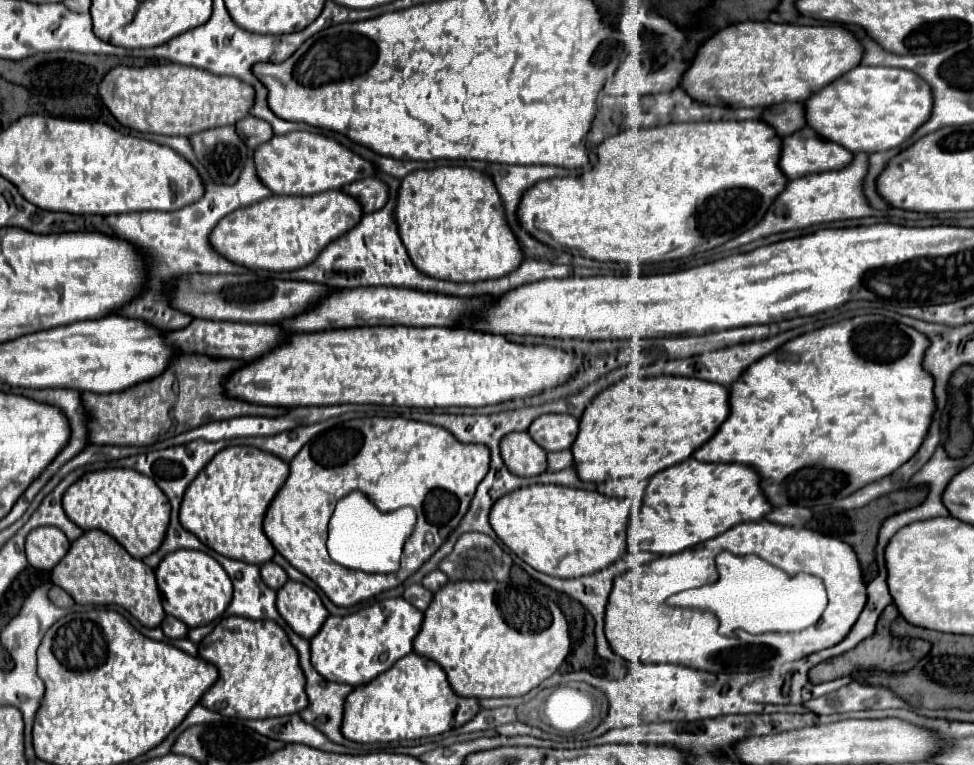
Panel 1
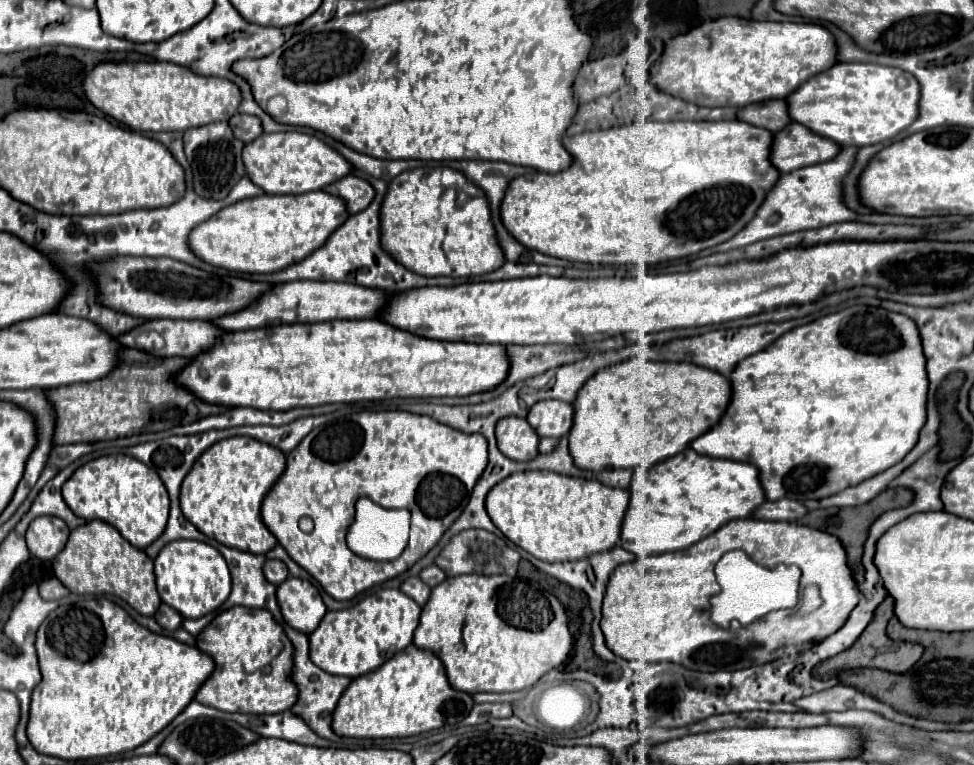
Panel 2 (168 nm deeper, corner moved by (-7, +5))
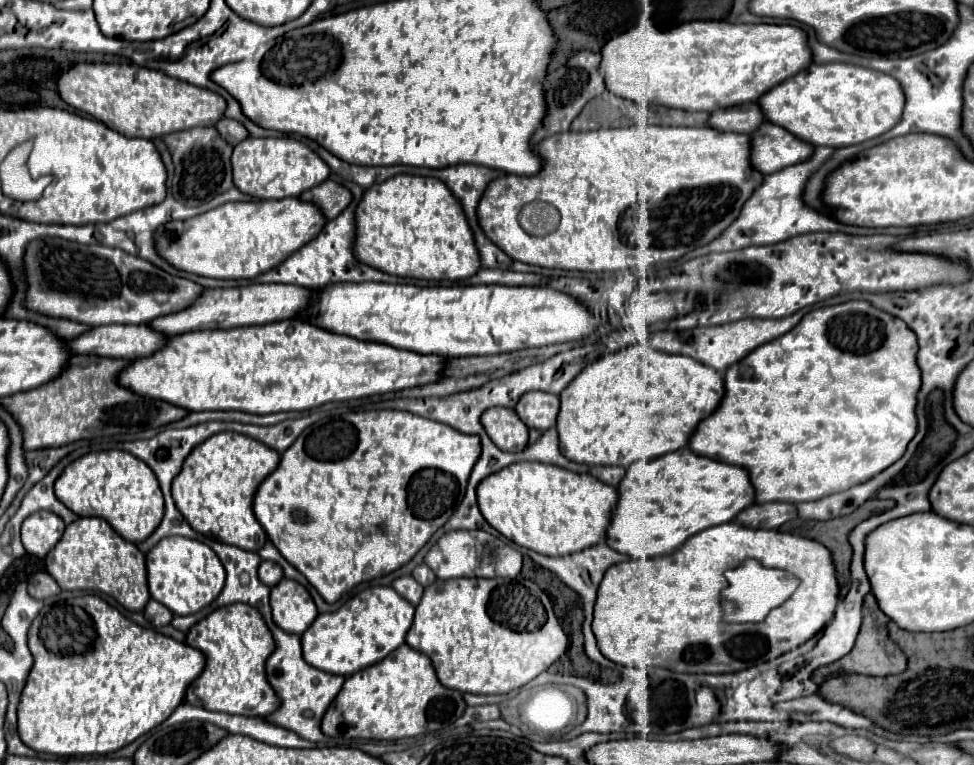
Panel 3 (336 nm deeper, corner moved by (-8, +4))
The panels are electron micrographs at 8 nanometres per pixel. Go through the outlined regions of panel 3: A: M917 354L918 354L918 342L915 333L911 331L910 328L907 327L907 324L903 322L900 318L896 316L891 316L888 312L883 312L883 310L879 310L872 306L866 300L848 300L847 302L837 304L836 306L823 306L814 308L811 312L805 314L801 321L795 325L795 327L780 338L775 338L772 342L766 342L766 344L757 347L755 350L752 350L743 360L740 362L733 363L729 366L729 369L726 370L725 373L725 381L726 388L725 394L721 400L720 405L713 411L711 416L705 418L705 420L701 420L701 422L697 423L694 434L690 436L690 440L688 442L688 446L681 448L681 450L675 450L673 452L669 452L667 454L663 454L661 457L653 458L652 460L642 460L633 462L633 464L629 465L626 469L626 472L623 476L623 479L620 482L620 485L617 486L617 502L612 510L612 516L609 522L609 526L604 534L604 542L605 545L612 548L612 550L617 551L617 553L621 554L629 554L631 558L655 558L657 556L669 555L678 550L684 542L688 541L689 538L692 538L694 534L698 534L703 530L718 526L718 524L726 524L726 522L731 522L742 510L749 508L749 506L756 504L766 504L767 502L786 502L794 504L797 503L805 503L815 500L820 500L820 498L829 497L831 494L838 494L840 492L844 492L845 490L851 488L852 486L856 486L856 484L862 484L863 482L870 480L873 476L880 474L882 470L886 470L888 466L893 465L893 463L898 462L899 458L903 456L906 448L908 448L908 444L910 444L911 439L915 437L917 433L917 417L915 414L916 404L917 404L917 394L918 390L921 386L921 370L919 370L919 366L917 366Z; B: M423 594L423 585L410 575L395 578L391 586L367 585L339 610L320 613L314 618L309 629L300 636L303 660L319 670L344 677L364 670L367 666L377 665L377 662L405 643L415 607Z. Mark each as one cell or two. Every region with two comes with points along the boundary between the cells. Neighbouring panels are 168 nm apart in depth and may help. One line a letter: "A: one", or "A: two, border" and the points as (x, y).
A: two, border (687, 446), (701, 455), (743, 467), (749, 476), (749, 481), (754, 490), (755, 502)
B: two, border (392, 585), (402, 597), (414, 607)

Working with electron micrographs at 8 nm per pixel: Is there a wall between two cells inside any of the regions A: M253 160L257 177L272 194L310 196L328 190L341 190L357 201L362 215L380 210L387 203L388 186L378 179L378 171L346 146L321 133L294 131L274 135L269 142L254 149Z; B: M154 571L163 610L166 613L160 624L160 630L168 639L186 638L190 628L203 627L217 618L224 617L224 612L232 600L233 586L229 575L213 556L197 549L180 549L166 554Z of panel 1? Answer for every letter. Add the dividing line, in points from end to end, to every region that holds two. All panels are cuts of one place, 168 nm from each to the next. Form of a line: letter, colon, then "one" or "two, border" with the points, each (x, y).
A: two, border (376, 176), (368, 176), (351, 181), (340, 189)
B: two, border (166, 615), (169, 614), (177, 617), (189, 628)

